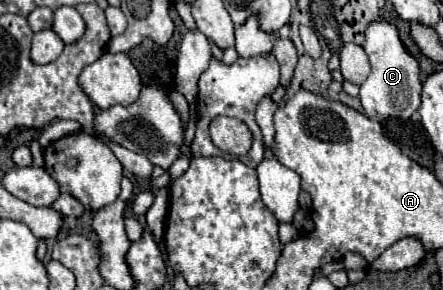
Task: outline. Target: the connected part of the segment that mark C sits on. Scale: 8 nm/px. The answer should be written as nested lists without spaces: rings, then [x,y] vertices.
[[[382,18],[372,20],[366,28],[366,40],[362,48],[366,50],[372,64],[372,72],[368,80],[360,86],[360,102],[362,102],[364,114],[368,118],[392,116],[392,118],[408,120],[420,108],[422,80],[420,80],[418,60],[402,44],[398,28],[392,22],[386,22]]]

